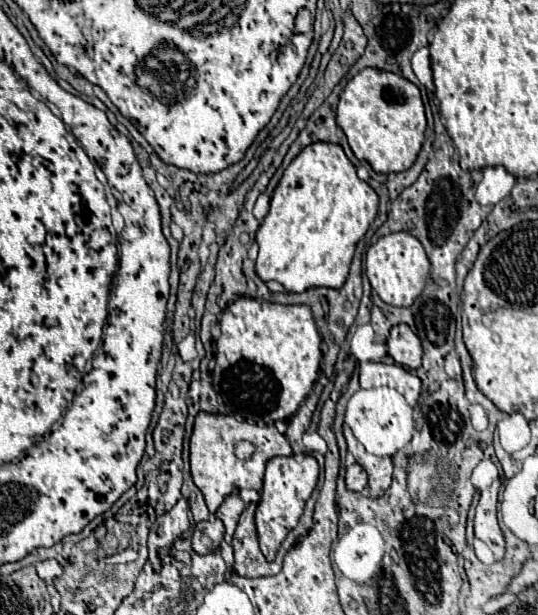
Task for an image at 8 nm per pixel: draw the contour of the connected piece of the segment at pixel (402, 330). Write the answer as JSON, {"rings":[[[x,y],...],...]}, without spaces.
{"rings":[[[405,324],[395,326],[387,340],[387,348],[389,348],[389,356],[403,368],[417,370],[421,366],[423,348],[421,348],[419,338],[411,332],[409,326]]]}

